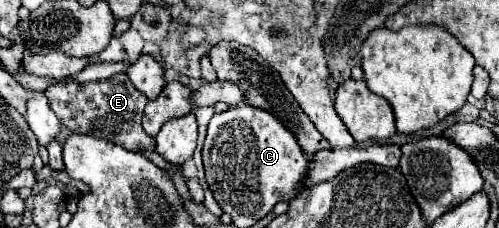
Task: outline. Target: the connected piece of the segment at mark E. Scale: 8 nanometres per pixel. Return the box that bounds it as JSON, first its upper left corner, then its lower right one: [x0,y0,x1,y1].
[45,73,155,151]

